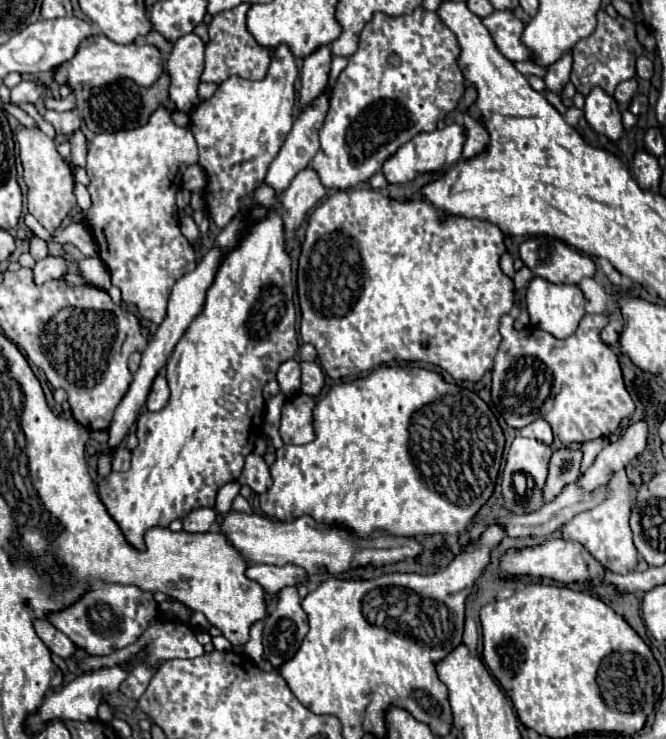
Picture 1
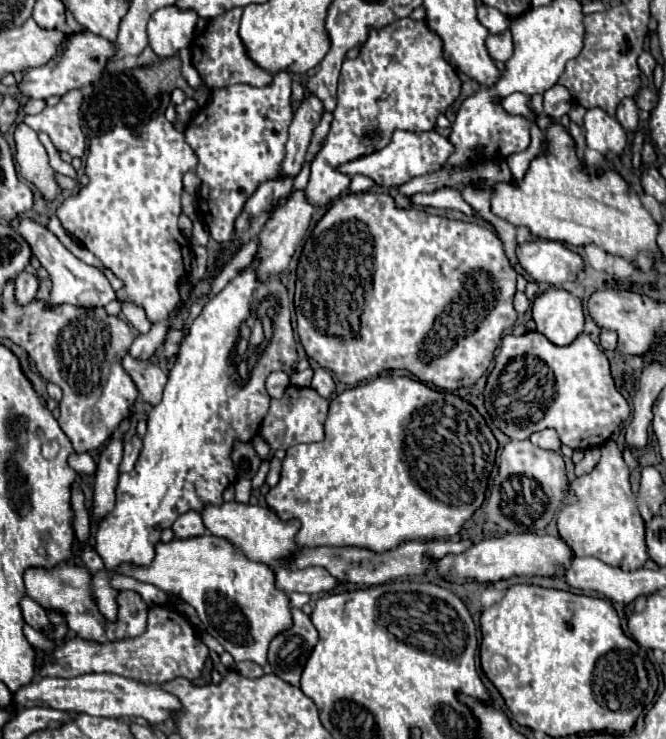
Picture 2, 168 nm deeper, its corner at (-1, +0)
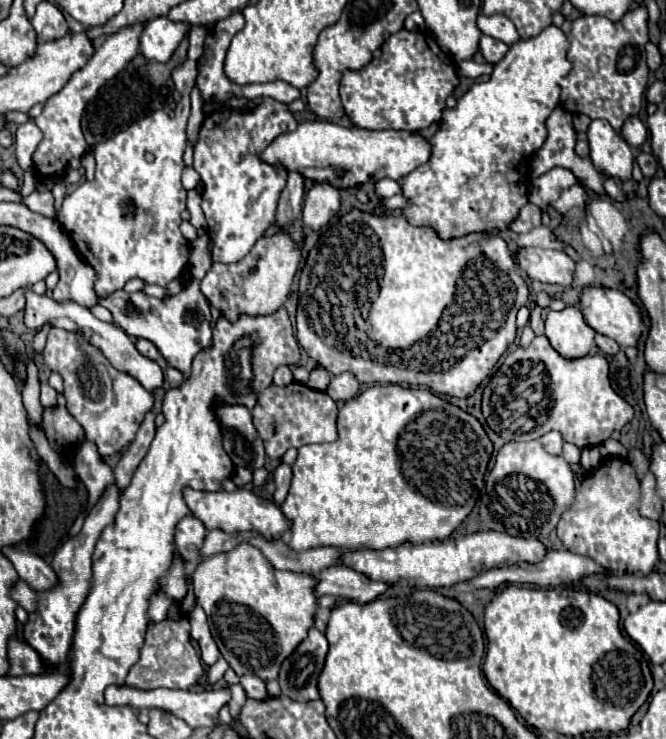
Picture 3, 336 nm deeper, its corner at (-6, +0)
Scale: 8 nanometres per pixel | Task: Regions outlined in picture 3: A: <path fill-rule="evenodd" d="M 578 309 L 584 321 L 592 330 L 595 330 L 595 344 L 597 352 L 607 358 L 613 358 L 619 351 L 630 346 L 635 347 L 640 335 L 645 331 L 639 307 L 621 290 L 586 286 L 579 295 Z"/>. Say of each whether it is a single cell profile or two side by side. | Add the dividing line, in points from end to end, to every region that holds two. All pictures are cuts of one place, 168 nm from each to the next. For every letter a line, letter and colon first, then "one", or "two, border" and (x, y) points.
A: two, border (597, 333), (611, 337), (621, 349)

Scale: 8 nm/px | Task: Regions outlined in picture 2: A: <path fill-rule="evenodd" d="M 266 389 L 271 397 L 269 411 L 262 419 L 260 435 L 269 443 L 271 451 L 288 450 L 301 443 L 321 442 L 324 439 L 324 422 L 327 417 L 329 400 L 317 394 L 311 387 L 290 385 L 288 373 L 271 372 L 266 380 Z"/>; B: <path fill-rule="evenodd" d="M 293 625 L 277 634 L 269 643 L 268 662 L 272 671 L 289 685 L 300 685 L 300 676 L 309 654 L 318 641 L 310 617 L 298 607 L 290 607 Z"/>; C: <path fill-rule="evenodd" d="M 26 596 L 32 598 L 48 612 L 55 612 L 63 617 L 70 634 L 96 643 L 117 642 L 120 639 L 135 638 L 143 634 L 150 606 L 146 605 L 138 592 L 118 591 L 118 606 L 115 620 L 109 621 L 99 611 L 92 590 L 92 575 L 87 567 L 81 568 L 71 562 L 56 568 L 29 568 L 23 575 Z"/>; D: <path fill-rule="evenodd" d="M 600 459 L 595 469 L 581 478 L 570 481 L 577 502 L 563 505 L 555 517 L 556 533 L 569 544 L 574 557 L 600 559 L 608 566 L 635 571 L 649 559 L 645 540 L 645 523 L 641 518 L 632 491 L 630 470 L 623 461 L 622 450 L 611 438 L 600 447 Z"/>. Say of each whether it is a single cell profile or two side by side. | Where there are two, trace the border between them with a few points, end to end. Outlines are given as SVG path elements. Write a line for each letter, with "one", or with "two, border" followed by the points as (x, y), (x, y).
A: two, border (289, 384), (280, 398), (272, 399)
B: one
C: one
D: one

